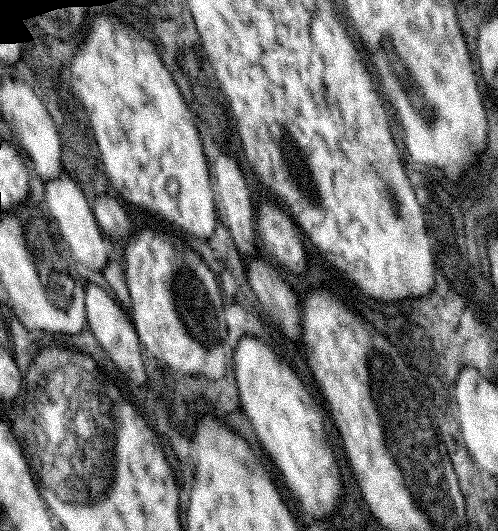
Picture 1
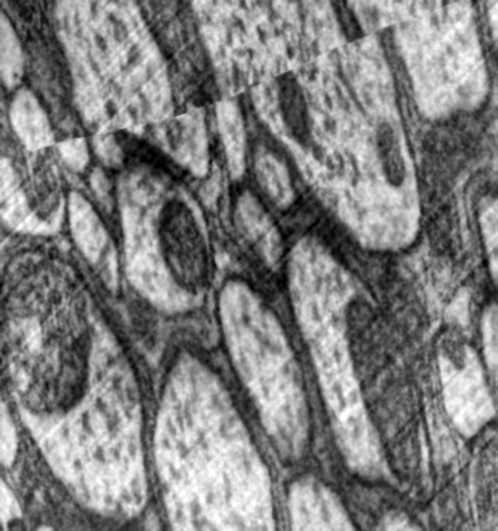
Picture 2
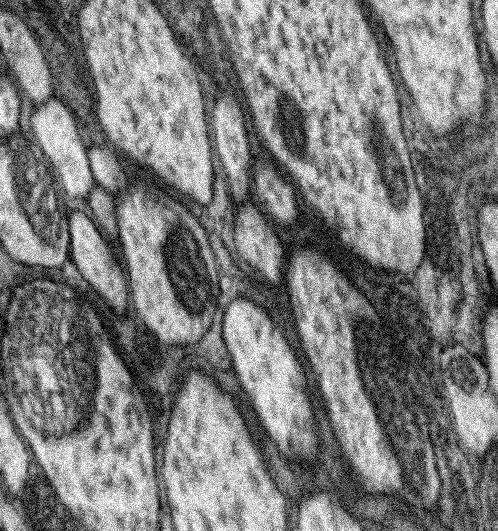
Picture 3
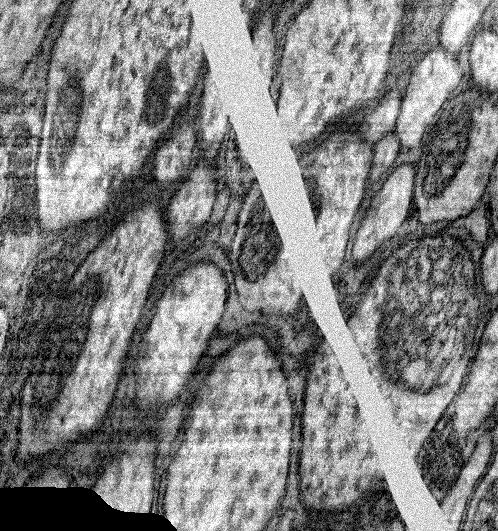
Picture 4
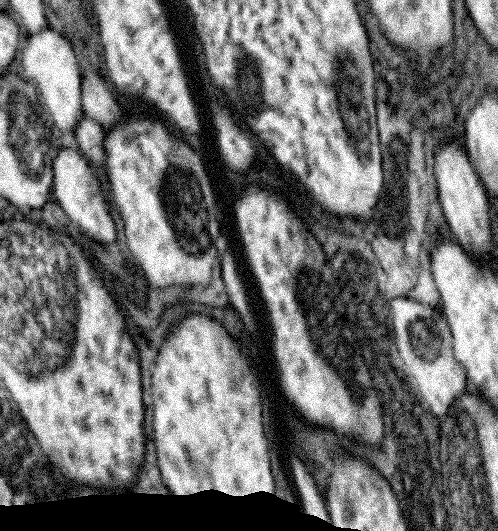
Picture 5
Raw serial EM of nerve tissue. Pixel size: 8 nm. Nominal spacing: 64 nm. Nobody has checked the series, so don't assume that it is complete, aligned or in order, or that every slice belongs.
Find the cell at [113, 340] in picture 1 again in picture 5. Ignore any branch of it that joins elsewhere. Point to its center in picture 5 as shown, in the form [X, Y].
[75, 187]

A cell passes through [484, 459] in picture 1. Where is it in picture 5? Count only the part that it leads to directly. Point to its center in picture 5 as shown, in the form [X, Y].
[426, 341]

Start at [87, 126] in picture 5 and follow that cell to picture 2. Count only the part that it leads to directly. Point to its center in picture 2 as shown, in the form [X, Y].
[97, 180]

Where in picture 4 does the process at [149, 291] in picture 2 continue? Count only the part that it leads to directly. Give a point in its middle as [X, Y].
[274, 255]

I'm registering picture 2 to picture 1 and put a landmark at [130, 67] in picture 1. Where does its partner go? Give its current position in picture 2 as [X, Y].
[111, 16]

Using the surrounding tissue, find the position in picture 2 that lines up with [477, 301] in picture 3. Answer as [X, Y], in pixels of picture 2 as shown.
[472, 282]

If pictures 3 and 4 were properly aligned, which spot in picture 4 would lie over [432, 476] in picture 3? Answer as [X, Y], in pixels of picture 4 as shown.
[19, 439]

